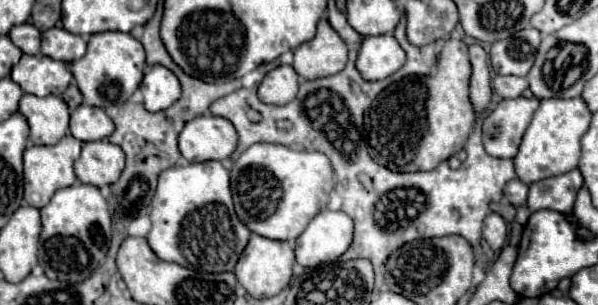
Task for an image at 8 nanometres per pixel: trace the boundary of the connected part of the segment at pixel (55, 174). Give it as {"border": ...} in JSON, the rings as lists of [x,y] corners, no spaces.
{"border":[[[70,134],[70,136],[64,136],[54,146],[28,146],[24,150],[24,200],[30,206],[36,206],[36,208],[46,206],[56,190],[72,186],[76,182],[74,160],[80,156],[80,148],[82,148],[82,142]]]}

